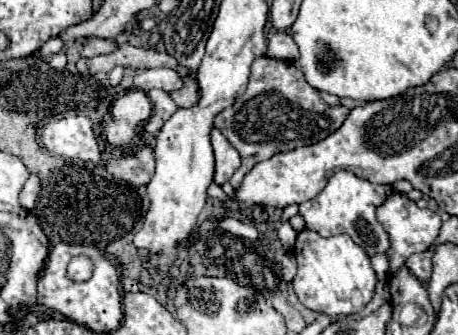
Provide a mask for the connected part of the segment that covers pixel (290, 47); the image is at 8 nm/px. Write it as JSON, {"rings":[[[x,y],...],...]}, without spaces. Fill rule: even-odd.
{"rings":[[[273,32],[269,38],[269,50],[267,56],[285,60],[285,62],[295,62],[299,56],[295,40],[287,32]]]}

